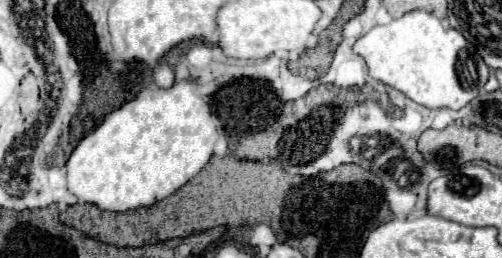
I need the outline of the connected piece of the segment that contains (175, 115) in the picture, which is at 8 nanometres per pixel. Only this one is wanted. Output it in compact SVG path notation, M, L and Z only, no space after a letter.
M195 78L175 82L167 90L149 86L143 88L133 100L113 110L97 130L87 134L77 144L71 158L67 160L69 190L81 202L91 202L101 210L111 212L127 212L141 206L151 206L157 200L163 200L171 196L175 190L179 190L209 162L209 158L213 156L213 146L219 136L215 116L197 90L199 84Z

